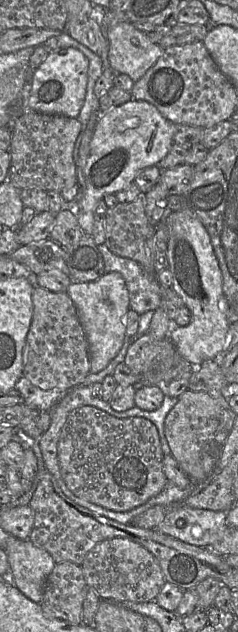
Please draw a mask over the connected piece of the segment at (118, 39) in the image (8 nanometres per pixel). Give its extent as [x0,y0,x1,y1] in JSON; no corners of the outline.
[105,21,164,82]

